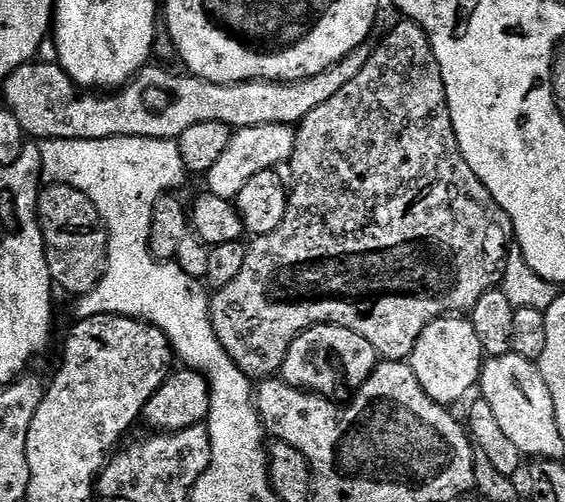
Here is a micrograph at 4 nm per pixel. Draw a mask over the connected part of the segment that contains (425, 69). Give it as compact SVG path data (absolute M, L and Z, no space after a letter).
M403 19L400 22L400 25L388 31L383 45L371 49L371 57L365 67L361 67L361 72L346 87L341 87L333 99L321 103L321 107L313 107L313 111L309 111L309 115L299 122L295 129L295 150L289 162L289 196L281 227L277 227L277 231L269 231L269 235L254 238L247 245L245 264L237 274L237 279L214 290L211 297L213 331L233 363L237 363L237 367L241 367L243 374L249 378L274 378L283 368L289 347L293 347L295 340L313 325L336 325L357 331L361 339L373 343L376 354L382 360L407 361L413 347L417 347L417 339L421 339L421 331L425 331L429 323L438 317L466 314L477 303L477 299L481 299L481 295L496 288L503 280L507 255L513 248L511 220L493 199L493 195L489 195L485 183L473 175L473 167L469 167L461 155L447 106L441 67L437 67L437 55L433 55L433 47L425 31L416 21Z

